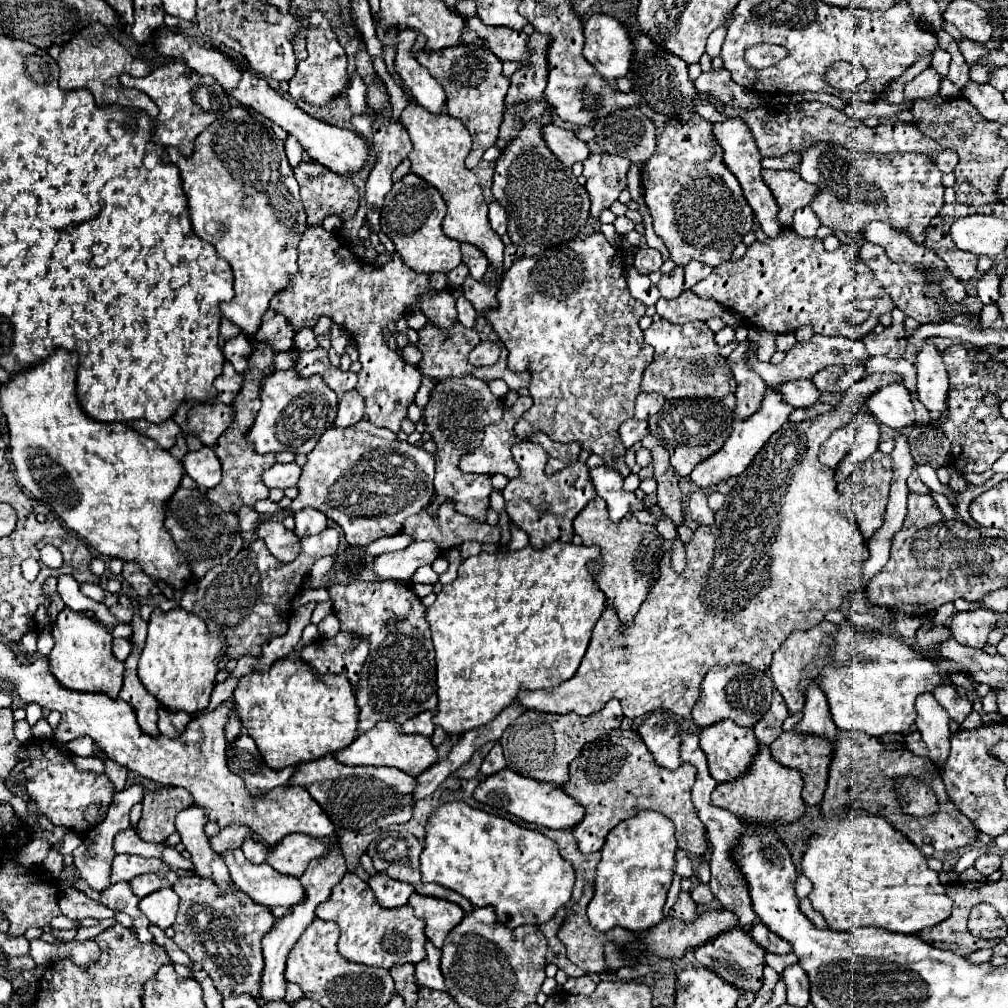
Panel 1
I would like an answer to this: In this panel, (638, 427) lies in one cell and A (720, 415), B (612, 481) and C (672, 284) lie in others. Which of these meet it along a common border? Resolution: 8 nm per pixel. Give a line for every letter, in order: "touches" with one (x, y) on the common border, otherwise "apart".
A: touches (648, 426)
B: apart
C: apart

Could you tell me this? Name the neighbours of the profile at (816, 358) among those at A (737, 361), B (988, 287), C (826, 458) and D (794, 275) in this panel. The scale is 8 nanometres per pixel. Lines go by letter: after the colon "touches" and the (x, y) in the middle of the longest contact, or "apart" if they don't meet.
A: touches (752, 369)
B: apart
C: apart
D: touches (837, 336)

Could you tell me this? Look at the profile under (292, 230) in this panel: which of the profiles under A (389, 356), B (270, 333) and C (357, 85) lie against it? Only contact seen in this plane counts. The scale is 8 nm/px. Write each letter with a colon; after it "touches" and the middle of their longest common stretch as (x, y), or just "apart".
A: touches (295, 274)
B: touches (261, 322)
C: apart

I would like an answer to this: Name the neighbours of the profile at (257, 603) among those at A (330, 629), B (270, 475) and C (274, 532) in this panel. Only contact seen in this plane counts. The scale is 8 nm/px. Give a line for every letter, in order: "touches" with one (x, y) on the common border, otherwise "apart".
A: apart
B: apart
C: touches (274, 555)

